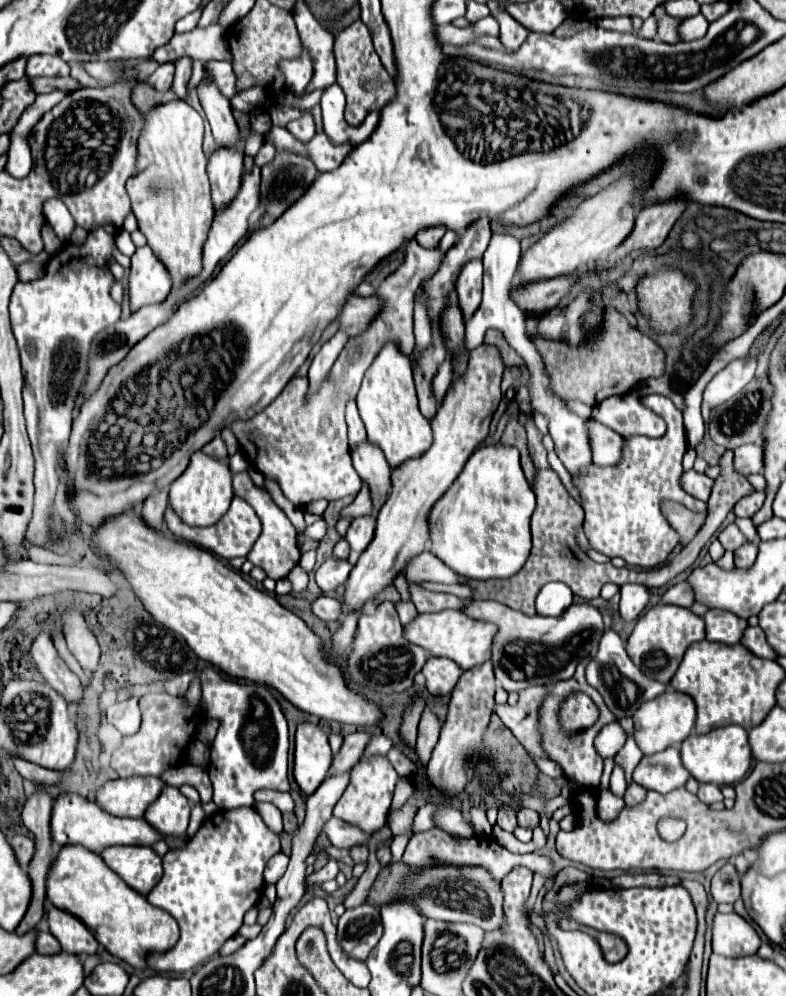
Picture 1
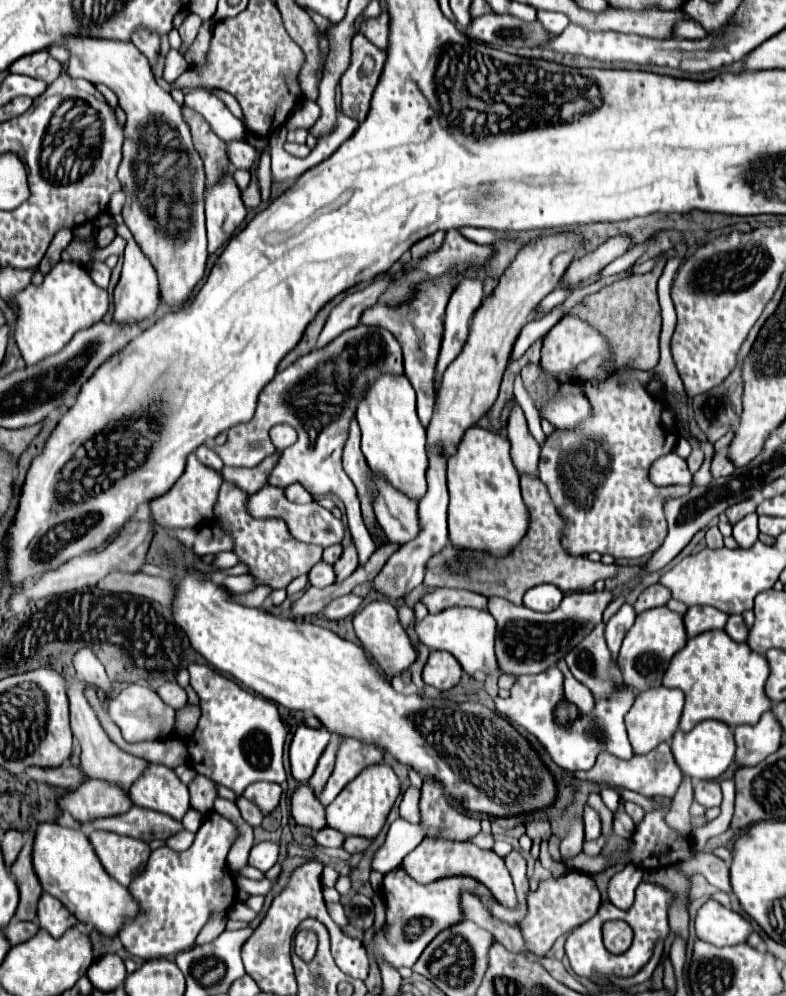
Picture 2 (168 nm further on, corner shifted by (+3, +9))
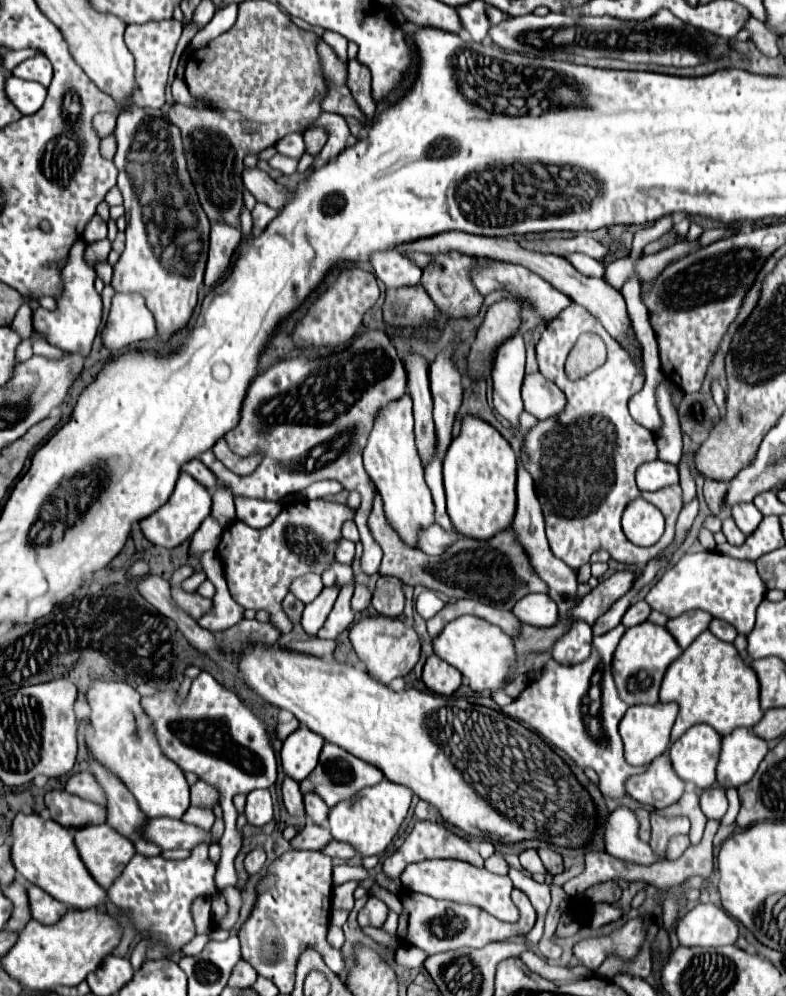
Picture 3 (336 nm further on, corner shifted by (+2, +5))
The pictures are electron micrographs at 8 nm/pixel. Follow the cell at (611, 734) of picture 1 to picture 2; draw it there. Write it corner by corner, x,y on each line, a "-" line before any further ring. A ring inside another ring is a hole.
660,743
656,749
652,749
648,755
634,755
630,761
616,759
612,755
600,755
596,765
588,771
576,771
573,776
581,781
594,781
600,785
608,787
624,787
628,791
636,791
646,797
674,797
680,781
682,781
682,771
676,767
674,755
670,751
668,743

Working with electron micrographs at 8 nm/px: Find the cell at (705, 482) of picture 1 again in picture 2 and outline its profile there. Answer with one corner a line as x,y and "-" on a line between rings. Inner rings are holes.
668,453
660,459
656,459
648,473
650,481
658,487
664,485
690,485
692,473
688,471
688,465
684,459
680,459
676,453

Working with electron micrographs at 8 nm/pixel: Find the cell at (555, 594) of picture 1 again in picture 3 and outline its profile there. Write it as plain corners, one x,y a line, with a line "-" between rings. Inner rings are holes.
543,593
525,595
525,599
519,599
515,605
513,613
519,621
535,627
551,627
557,623
557,603

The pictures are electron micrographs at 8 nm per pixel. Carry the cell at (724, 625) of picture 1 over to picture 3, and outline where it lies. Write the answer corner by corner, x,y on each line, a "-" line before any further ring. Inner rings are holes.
687,611
675,619
669,619
669,623
665,627
669,627
671,635
677,639
677,643
681,645
681,649
687,649
693,639
697,639
697,635
701,635
703,631
709,629
711,623
711,615
705,611

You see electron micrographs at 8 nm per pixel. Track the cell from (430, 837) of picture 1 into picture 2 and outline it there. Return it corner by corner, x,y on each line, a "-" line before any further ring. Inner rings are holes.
512,851
506,857
508,870
516,887
516,895
520,901
520,907
516,911
508,911
504,907
500,907
500,903
496,903
496,899
492,899
492,895
486,891
486,887
480,887
480,883
474,883
474,879
442,879
440,883
430,883
430,885
420,885
414,879
408,879
408,875
404,875
402,867
396,867
394,871
384,875
382,881
382,889
384,889
384,899
386,899
386,927
372,939
370,943
370,953
374,955
374,959
384,959
388,963
392,963
396,969
406,965
412,967
418,957
422,955
422,951
428,947
428,943
444,929
458,925
464,921
464,909
462,909
462,893
468,891
476,897
480,897
480,901
484,901
484,907
490,911
492,917
496,917
502,923
508,925
520,925
520,921
526,915
526,893
528,889
528,879
526,879
526,861
520,853

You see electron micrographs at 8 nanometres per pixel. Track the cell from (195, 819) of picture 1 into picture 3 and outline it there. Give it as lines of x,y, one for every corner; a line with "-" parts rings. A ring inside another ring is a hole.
197,779
197,783
191,785
191,805
213,809
219,803
219,791
217,787
209,785
203,779

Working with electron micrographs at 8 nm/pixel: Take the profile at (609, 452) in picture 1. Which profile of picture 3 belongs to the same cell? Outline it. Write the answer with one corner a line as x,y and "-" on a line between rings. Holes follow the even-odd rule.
541,373
525,375
521,395
523,395
525,411
535,415
539,421
557,417
561,411
565,411
565,403
567,403
565,393
555,383
545,379

